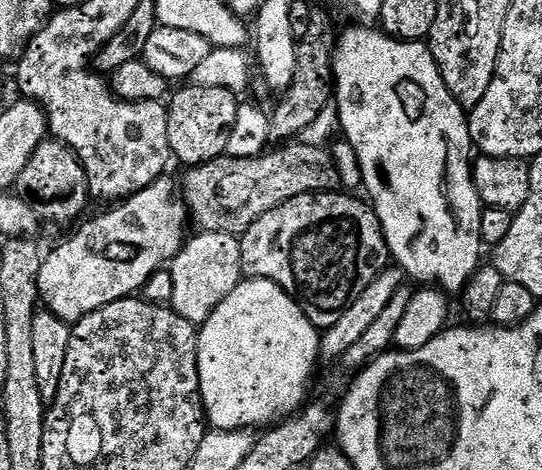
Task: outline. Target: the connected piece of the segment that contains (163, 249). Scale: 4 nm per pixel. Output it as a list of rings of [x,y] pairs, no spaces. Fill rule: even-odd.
[[[165,174],[151,186],[107,209],[109,211],[102,216],[97,216],[89,222],[84,221],[78,227],[80,230],[77,234],[59,245],[51,254],[49,252],[44,257],[41,274],[38,276],[39,295],[46,309],[63,322],[74,324],[97,308],[103,308],[107,304],[132,297],[142,291],[152,275],[172,261],[187,241],[185,226],[189,212],[184,201],[177,198],[176,190],[179,190],[177,182]]]

